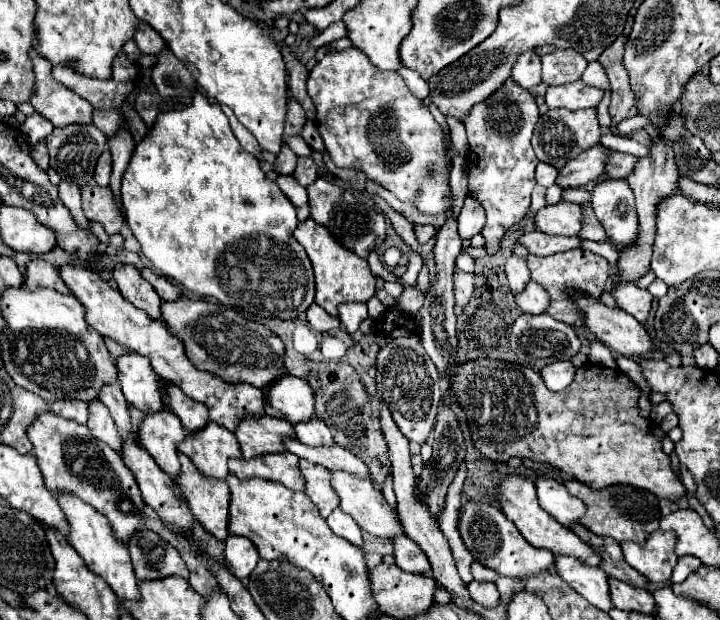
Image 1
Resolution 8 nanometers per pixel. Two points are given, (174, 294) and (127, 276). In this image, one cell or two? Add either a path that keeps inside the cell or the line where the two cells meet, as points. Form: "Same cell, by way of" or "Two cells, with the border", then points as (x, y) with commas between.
Two cells, with the border (141, 271), (141, 275), (146, 280), (148, 280), (150, 284), (152, 284), (152, 286), (156, 289), (156, 292), (158, 292), (160, 298), (163, 301)

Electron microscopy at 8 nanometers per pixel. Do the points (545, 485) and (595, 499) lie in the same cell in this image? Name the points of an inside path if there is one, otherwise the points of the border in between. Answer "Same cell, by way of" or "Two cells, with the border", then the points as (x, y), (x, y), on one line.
Two cells, with the border (564, 483), (568, 492), (582, 500), (586, 505), (586, 511), (583, 519), (581, 519), (581, 524)

